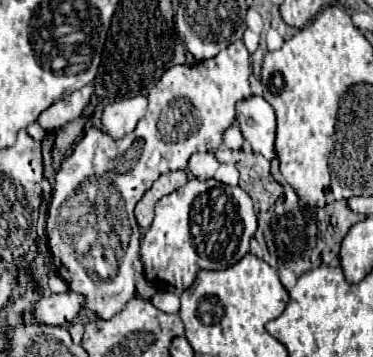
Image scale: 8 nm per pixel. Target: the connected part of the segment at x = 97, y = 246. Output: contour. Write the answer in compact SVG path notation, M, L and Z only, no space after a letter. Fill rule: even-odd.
M242 40L230 44L226 50L222 50L212 60L196 62L194 66L188 66L188 64L184 64L184 66L172 66L172 68L168 68L164 72L164 76L158 80L158 84L149 92L147 96L148 110L146 110L144 118L140 120L140 126L136 126L136 130L132 134L124 136L120 142L106 142L106 134L104 132L100 132L96 128L90 128L86 132L86 136L74 146L72 154L64 160L62 170L56 174L54 194L52 194L52 202L50 202L50 210L48 210L48 220L46 220L46 236L48 236L48 248L52 252L52 262L56 266L56 272L62 276L62 280L68 282L68 286L70 286L72 292L76 292L76 294L80 294L84 298L84 302L82 302L84 310L90 310L92 314L96 314L102 320L110 320L116 312L120 312L120 308L124 308L124 304L128 300L134 298L136 295L136 277L144 275L142 263L140 258L138 258L138 246L140 246L141 234L140 226L136 224L136 218L134 218L134 206L136 206L136 202L144 196L144 192L152 186L152 182L158 176L162 176L166 172L172 172L172 170L184 168L184 162L194 153L200 152L200 150L203 150L203 152L216 152L220 148L220 144L224 140L224 132L230 126L234 126L234 122L236 122L236 104L252 96L252 92L250 92L250 80L248 78L250 78L250 54L248 54L248 50L246 50L246 46L244 46Z

